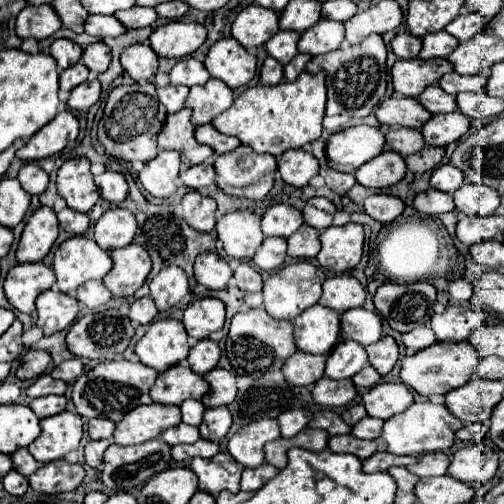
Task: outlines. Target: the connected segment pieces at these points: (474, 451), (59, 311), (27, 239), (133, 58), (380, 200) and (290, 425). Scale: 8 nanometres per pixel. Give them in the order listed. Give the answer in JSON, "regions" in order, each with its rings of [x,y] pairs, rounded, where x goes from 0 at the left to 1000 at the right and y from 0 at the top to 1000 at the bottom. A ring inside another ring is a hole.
{"regions":[[[[929,881],[913,889],[889,925],[889,940],[913,956],[964,960],[988,929],[988,897],[960,881]]],[[[91,575],[71,595],[71,647],[87,655],[87,667],[103,667],[143,647],[155,627],[155,595],[115,575]]],[[[79,409],[52,440],[36,480],[36,520],[79,520],[115,472],[111,421],[99,409]]],[[[262,87],[238,111],[242,135],[266,155],[302,155],[313,139],[313,107],[294,87]]],[[[742,385],[730,389],[722,397],[722,417],[734,433],[758,440],[758,444],[774,444],[782,440],[798,417],[802,417],[802,401],[786,389],[770,389],[770,385]]],[[[567,813],[567,817],[560,817],[552,825],[556,857],[560,857],[563,869],[579,869],[599,849],[607,849],[615,833],[619,833],[619,817],[615,813]]]]}

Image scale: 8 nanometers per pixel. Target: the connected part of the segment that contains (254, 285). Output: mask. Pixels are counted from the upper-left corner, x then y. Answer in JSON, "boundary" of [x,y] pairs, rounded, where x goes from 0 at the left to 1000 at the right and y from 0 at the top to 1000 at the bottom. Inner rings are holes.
{"boundary":[[[480,520],[468,540],[464,540],[464,556],[468,556],[468,567],[484,579],[516,579],[520,575],[520,548],[516,540],[496,528],[492,520]]]}

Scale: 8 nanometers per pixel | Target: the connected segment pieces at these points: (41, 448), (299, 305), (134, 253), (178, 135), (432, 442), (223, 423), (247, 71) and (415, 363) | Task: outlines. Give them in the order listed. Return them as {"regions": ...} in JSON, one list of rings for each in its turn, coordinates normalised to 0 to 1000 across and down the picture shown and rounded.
{"regions":[[[[143,817],[83,829],[79,849],[79,865],[56,885],[56,893],[83,921],[115,913],[127,901],[151,893],[163,869],[163,833]]],[[[583,520],[575,528],[563,528],[556,540],[540,544],[528,560],[524,560],[524,611],[528,619],[548,631],[548,635],[583,635],[595,619],[603,619],[607,611],[623,607],[635,587],[639,587],[639,560],[647,556],[643,540],[615,524],[615,520]]],[[[258,484],[234,496],[218,500],[222,508],[222,536],[206,548],[206,567],[238,591],[254,591],[262,587],[294,552],[298,544],[298,508],[294,500],[274,488],[274,484]]],[[[373,214],[337,226],[321,262],[313,266],[313,290],[321,298],[357,302],[357,317],[365,329],[401,325],[409,313],[425,310],[425,298],[417,290],[405,290],[385,274],[385,250],[377,242],[377,230],[381,222]]],[[[857,798],[817,802],[798,821],[782,821],[762,837],[758,849],[758,873],[766,877],[766,897],[774,901],[810,901],[810,905],[837,905],[845,897],[869,897],[885,893],[901,877],[905,853],[913,853],[921,841],[893,821],[885,806],[869,806]]],[[[444,806],[417,810],[417,813],[409,813],[409,825],[397,841],[397,865],[417,877],[437,877],[452,861],[456,841],[460,841],[460,825],[456,825],[452,810],[444,810]]],[[[440,75],[417,91],[405,123],[421,155],[448,163],[460,179],[492,167],[508,147],[508,111],[464,75]]],[[[921,675],[921,679],[865,679],[853,690],[841,690],[817,706],[806,706],[798,714],[794,750],[802,754],[806,766],[821,770],[829,782],[849,790],[857,782],[885,782],[885,778],[933,758],[937,742],[944,738],[948,718],[952,718],[948,694],[929,675]]]]}

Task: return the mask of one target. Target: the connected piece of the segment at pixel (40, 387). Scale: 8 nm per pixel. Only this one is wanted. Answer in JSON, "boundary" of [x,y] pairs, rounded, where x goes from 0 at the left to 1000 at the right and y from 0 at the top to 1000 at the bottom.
{"boundary":[[[83,742],[79,750],[71,750],[60,770],[52,774],[56,790],[79,790],[79,786],[95,786],[95,782],[115,782],[123,786],[131,778],[131,758],[123,754],[107,754],[99,742]]]}

